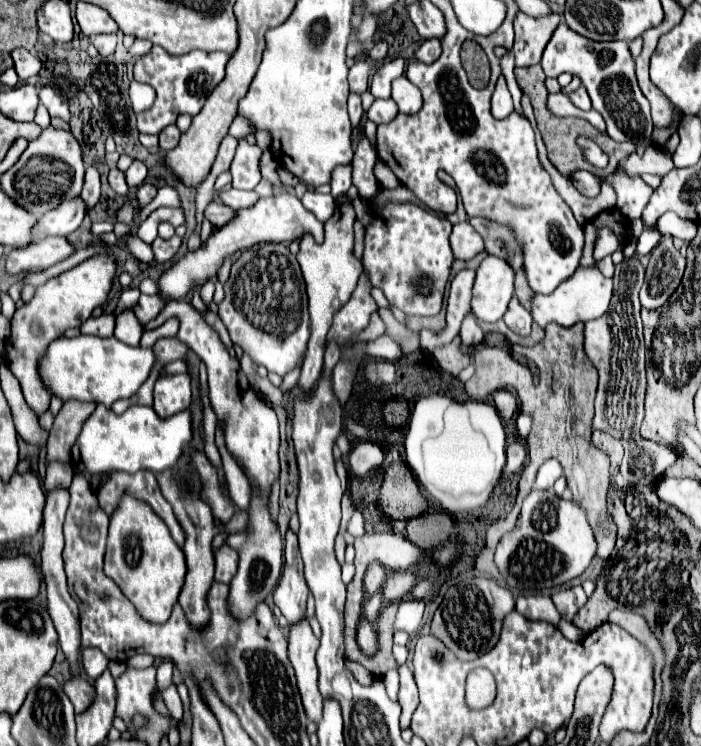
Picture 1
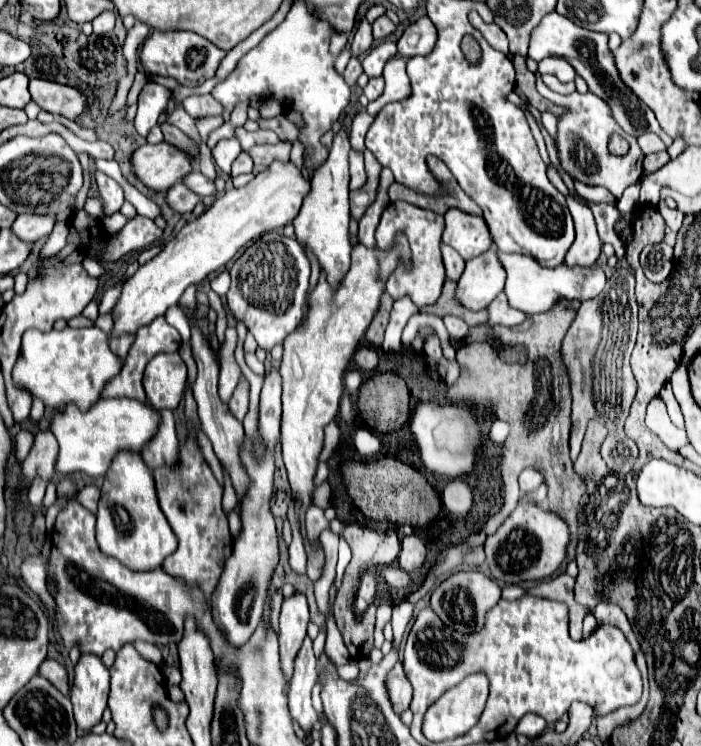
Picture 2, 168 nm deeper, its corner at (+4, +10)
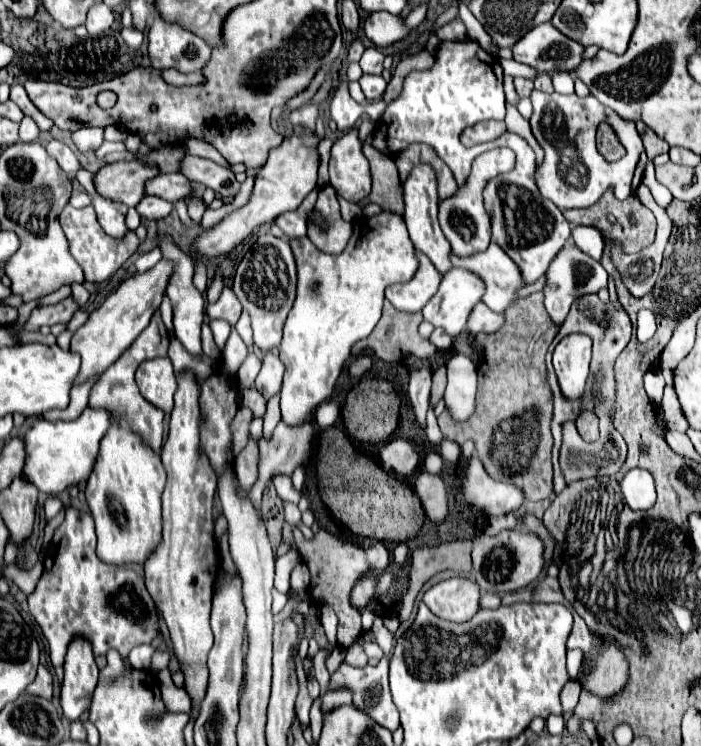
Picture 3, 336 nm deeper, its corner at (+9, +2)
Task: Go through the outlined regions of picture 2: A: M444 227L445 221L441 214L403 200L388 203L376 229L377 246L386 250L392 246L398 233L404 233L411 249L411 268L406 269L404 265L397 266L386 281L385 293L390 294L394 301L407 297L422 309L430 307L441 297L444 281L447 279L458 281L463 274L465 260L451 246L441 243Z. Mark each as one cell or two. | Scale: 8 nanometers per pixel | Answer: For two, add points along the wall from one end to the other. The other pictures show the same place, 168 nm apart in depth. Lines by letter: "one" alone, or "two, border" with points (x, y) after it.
A: two, border (441, 243), (439, 246), (441, 260), (447, 278)

